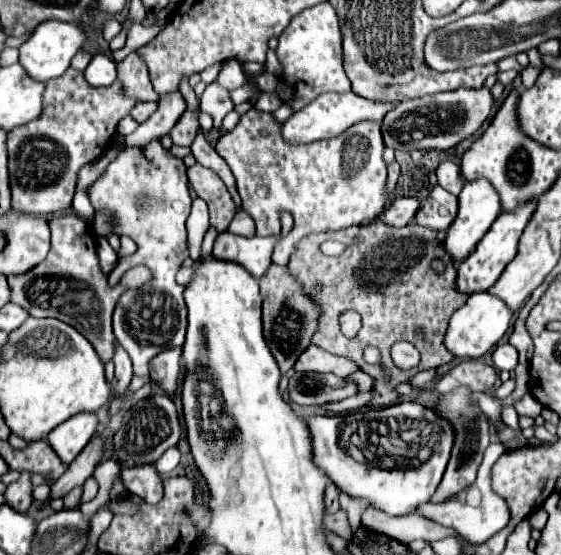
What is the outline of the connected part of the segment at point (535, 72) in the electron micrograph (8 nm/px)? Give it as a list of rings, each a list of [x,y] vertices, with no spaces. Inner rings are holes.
[[[527,65],[523,71],[521,71],[521,77],[523,77],[523,87],[531,87],[535,83],[535,79],[539,77],[541,69],[535,67],[535,65]]]

